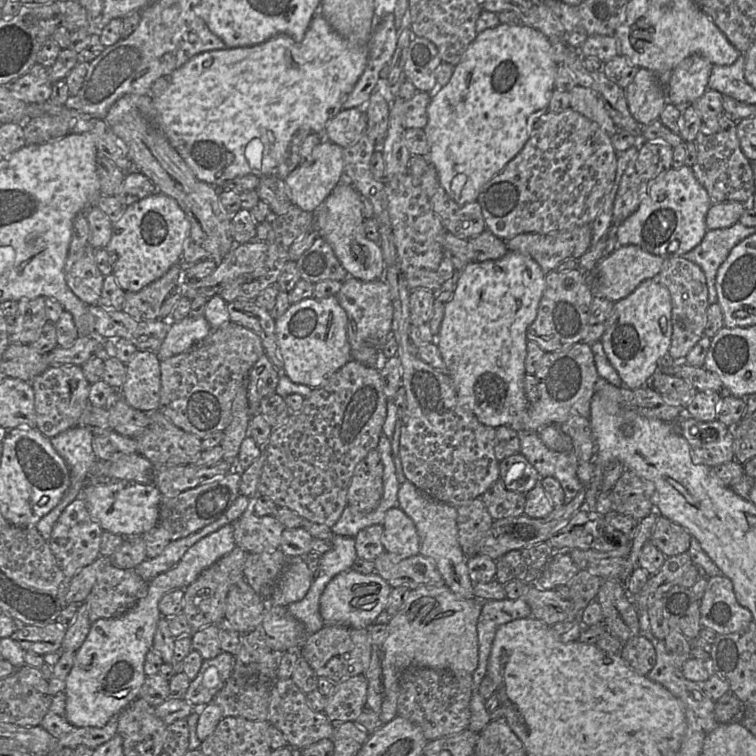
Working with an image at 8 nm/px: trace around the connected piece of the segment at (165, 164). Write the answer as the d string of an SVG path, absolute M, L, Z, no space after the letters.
M127 94L109 109L105 121L126 147L129 158L138 172L146 175L157 190L174 198L184 211L190 231L184 243L179 262L183 270L200 260L211 259L216 263L233 248L235 242L230 233L230 217L219 201L219 188L201 181L170 144L161 117L151 94Z

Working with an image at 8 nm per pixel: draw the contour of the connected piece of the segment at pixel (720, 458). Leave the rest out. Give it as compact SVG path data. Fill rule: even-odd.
M687 416L680 421L678 432L688 442L694 463L710 468L734 460L733 429L720 421L697 421Z

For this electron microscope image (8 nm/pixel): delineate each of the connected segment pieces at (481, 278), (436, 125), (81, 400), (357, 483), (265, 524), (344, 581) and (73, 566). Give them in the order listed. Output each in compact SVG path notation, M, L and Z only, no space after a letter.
M513 251L500 259L472 261L460 272L453 295L445 305L440 331L434 342L454 383L459 404L483 425L510 426L513 418L528 409L524 392L527 329L537 316L545 288L545 274L531 257Z
M499 23L498 26L479 33L469 44L461 61L454 67L450 81L445 86L441 87L438 91L432 90L429 92L432 97L427 107L428 122L423 128L429 145L427 158L436 170L440 185L451 199L459 205L477 201L482 187L494 176L499 174L508 162L520 152L532 135L534 123L548 111L548 105L552 93L555 90L554 82L558 66L553 58L551 43L542 32L524 24L508 25Z
M77 365L49 366L31 382L34 391L36 412L35 428L51 439L58 434L78 426L78 420L89 403L91 384L86 379L82 367Z
M378 450L369 451L355 467L348 487L347 505L364 514L372 512L382 498L383 470Z
M246 511L234 523L235 545L247 553L261 553L280 548L285 527L274 515L257 516Z
M350 568L333 577L320 597L320 615L325 625L368 628L386 608L392 587L376 572L362 574Z
M78 497L66 506L54 524L47 541L57 565L66 576L72 578L78 571L93 563L100 556L102 533L102 528L91 517L83 497Z

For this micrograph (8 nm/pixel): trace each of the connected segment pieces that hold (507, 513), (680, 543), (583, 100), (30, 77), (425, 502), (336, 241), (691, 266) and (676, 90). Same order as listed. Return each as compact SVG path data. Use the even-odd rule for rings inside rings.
M500 479L495 481L480 498L493 520L524 514L525 495L507 490Z
M659 515L650 541L665 555L672 557L689 550L692 536L680 525Z
M576 85L569 94L570 107L574 111L596 122L609 137L617 132L618 128L608 115L603 102L591 89Z
M36 62L7 87L25 103L43 103L50 98L52 85L48 69Z
M408 480L399 487L398 505L414 522L419 536L419 553L434 561L445 585L454 594L462 599L473 598L474 584L467 570L468 558L463 554L458 541L457 508L430 498Z
M340 181L313 214L319 235L330 244L349 276L362 281L373 281L382 277L384 260L381 248L379 244L366 237L362 196L350 182Z
M683 257L666 258L657 280L662 283L668 290L671 296L672 304L672 337L671 344L668 350L668 357L671 357L674 363L680 363L686 360L687 354L704 336L706 324L706 314L709 307L708 302L708 287L706 277L702 269L695 263L684 259Z
M700 54L685 58L673 71L667 86L667 101L677 107L693 104L708 90L713 64Z

